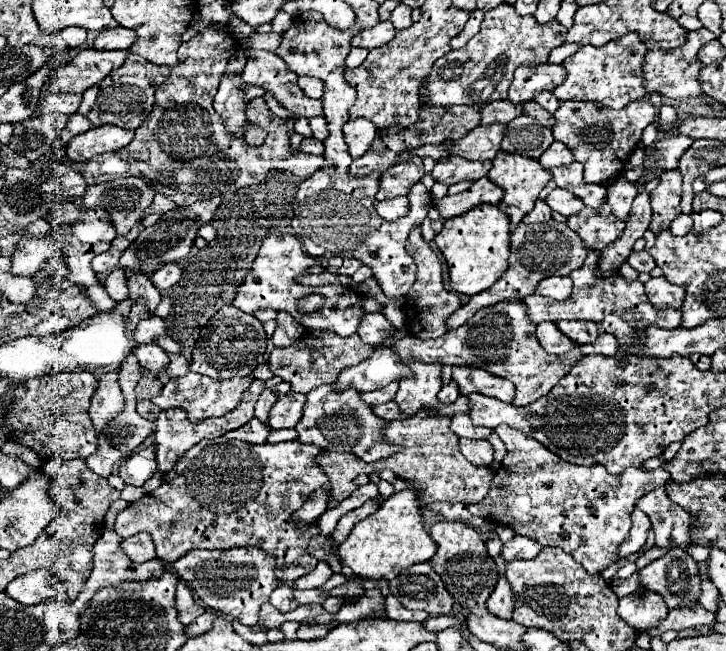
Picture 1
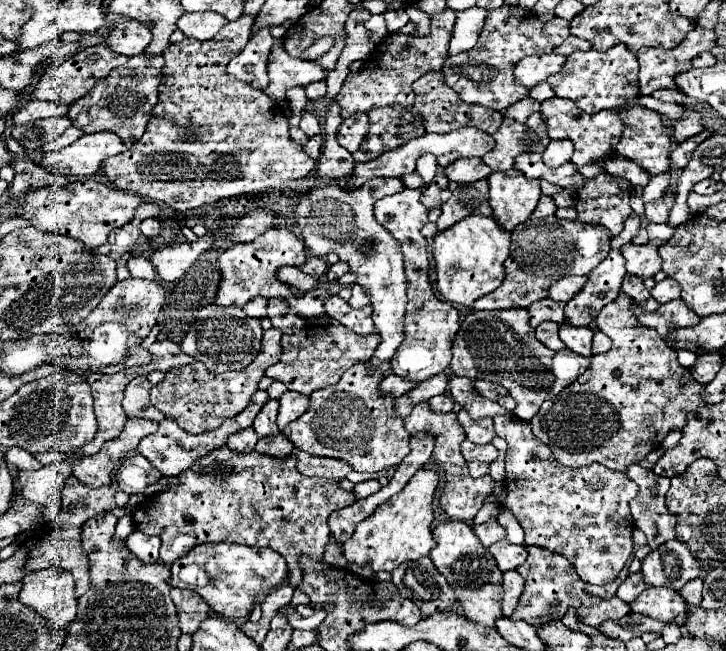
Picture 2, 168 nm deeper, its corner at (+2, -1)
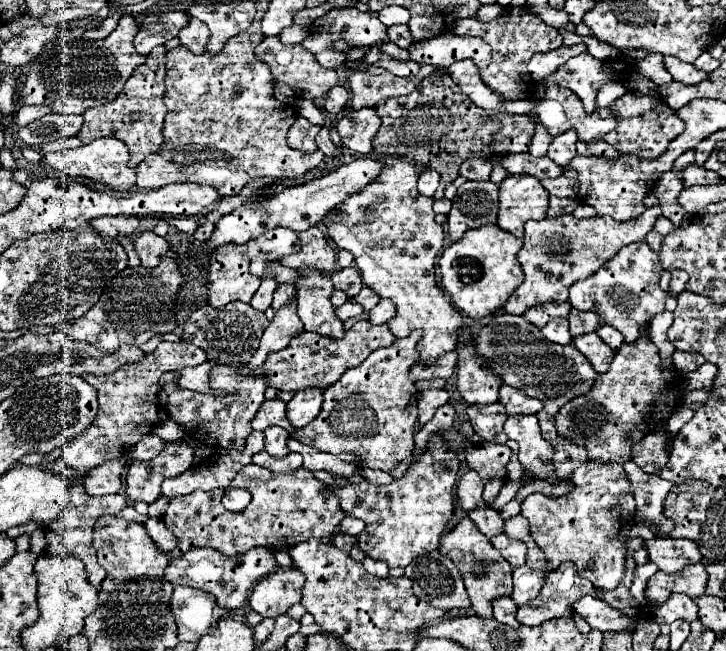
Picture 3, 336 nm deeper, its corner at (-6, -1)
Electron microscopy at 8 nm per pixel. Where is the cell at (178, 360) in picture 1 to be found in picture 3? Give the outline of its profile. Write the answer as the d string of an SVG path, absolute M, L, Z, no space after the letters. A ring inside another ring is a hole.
M162 341L156 351L148 353L146 359L142 359L140 363L126 363L124 367L120 367L118 371L110 373L110 375L82 375L84 381L88 381L92 387L96 387L98 391L98 413L96 413L96 419L92 423L92 427L88 427L88 431L84 431L84 435L78 435L76 439L72 439L72 443L66 445L66 461L72 469L76 471L90 471L92 467L98 467L100 463L106 463L108 459L118 459L122 455L126 455L144 435L152 433L156 423L160 423L160 405L158 405L158 391L162 389L160 387L160 375L166 373L168 369L180 369L180 367L194 367L194 365L200 365L206 361L206 355L204 355L204 349L192 345L192 343L186 343L186 341L180 341L180 343L168 343L168 341Z

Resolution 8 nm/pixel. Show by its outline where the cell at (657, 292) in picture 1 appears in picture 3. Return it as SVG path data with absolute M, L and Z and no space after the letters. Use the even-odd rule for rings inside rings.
M672 271L672 279L670 279L670 293L676 297L686 289L686 281L688 281L688 273L686 271Z

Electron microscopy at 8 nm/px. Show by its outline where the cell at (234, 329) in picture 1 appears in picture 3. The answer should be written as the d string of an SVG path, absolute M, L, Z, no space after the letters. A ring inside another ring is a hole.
M236 301L236 303L228 303L224 307L204 305L188 317L186 327L184 327L184 341L204 349L208 359L212 359L212 361L226 363L226 365L248 363L252 359L252 355L256 353L260 337L266 327L268 327L266 315L252 309L248 303Z

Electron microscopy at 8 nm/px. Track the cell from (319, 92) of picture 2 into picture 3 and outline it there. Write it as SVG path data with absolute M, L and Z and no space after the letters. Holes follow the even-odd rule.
M332 87L326 93L326 101L324 101L324 109L332 115L342 113L348 107L348 91L344 87Z

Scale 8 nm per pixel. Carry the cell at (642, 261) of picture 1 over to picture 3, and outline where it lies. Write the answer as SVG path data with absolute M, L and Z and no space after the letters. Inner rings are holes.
M646 241L630 243L622 247L608 263L604 263L594 275L578 281L570 289L570 305L578 311L596 311L608 325L624 335L626 343L634 343L652 317L664 311L666 293L660 289L660 259Z

